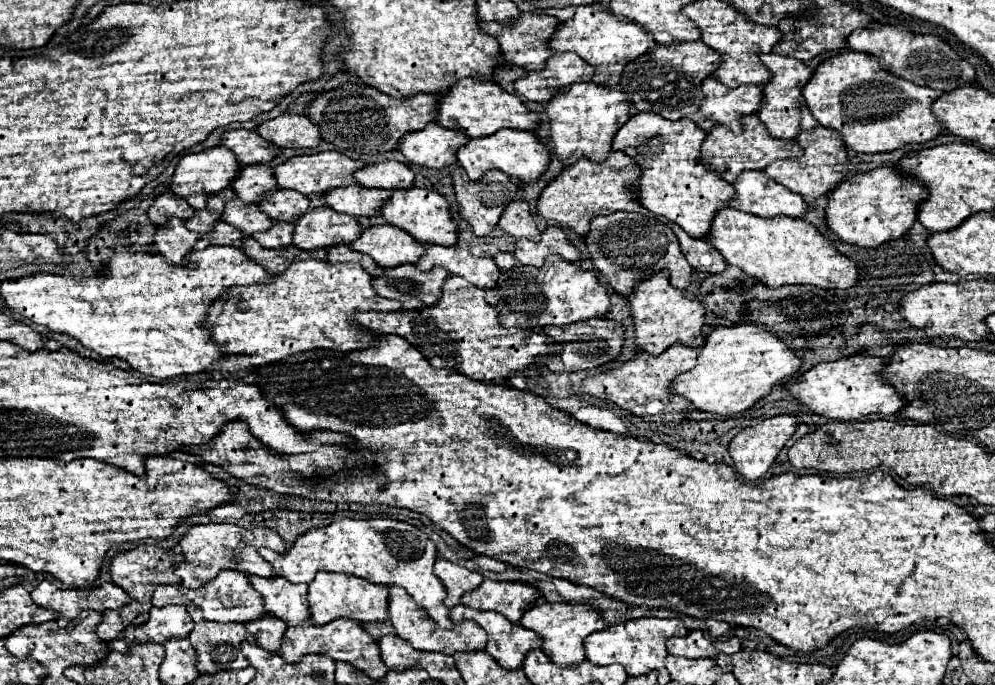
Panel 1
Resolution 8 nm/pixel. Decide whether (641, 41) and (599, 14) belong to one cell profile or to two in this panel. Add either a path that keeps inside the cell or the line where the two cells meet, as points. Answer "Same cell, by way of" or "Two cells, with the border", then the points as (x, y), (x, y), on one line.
Same cell, by way of (620, 31)

